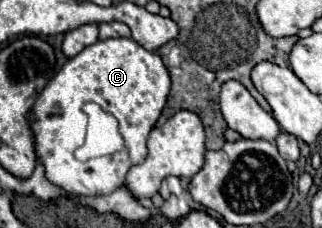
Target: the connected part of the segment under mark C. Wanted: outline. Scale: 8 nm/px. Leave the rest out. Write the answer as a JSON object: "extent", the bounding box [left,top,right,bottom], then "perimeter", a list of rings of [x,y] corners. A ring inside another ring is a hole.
{"extent":[28,39,170,195],"perimeter":[[[106,39],[106,41],[96,41],[94,45],[84,47],[76,57],[68,59],[64,67],[46,83],[46,87],[40,91],[36,97],[32,109],[28,111],[28,121],[30,121],[30,131],[34,135],[34,147],[36,147],[36,157],[44,167],[46,179],[64,189],[66,193],[72,195],[108,195],[120,185],[124,185],[124,177],[132,165],[138,165],[140,161],[146,159],[148,155],[148,133],[156,125],[162,107],[166,105],[166,97],[170,91],[170,75],[168,69],[164,67],[162,59],[158,53],[146,51],[142,45],[138,45],[134,39]],[[94,101],[98,103],[104,111],[112,113],[120,121],[120,133],[126,139],[128,149],[116,155],[108,157],[96,157],[86,163],[80,163],[74,159],[74,149],[82,145],[84,133],[86,133],[86,115],[82,113],[82,105]]]}

